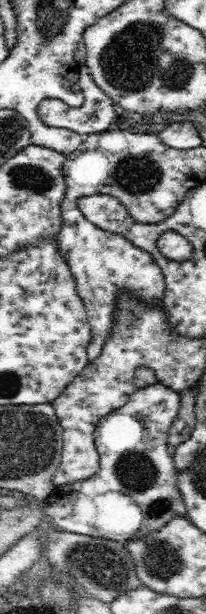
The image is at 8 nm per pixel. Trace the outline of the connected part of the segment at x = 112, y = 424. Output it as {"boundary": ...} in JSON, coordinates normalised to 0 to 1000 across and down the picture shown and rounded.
{"boundary":[[[762,622],[752,625],[665,632],[660,637],[631,645],[617,658],[602,658],[587,664],[534,671],[529,676],[500,678],[490,684],[471,689],[456,700],[451,717],[461,721],[461,730],[485,743],[485,762],[442,779],[398,783],[354,785],[325,793],[262,793],[248,805],[218,814],[218,840],[228,842],[228,850],[277,860],[306,860],[316,865],[335,865],[364,870],[403,870],[447,875],[519,876],[529,879],[563,879],[578,883],[650,881],[655,878],[684,878],[728,866],[767,865],[772,860],[796,858],[811,850],[820,850],[840,842],[908,842],[903,824],[864,796],[864,769],[850,764],[850,752],[835,738],[816,730],[816,704],[825,702],[825,694],[840,691],[850,679],[859,678],[874,663],[879,643],[869,638]]]}

